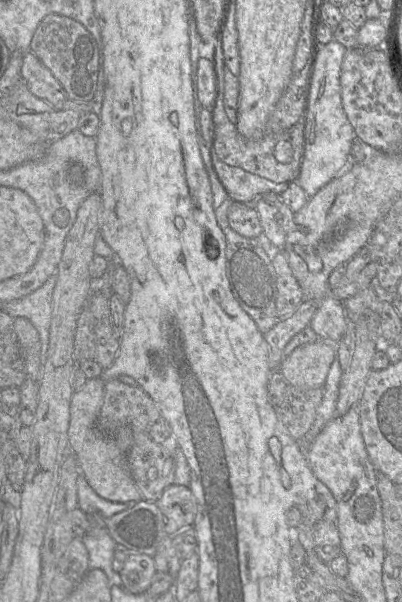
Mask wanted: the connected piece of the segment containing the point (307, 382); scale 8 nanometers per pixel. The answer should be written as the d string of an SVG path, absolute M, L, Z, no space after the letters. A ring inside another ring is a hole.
M319 338L316 342L297 347L284 357L278 370L288 384L296 388L321 388L336 356L337 345Z

